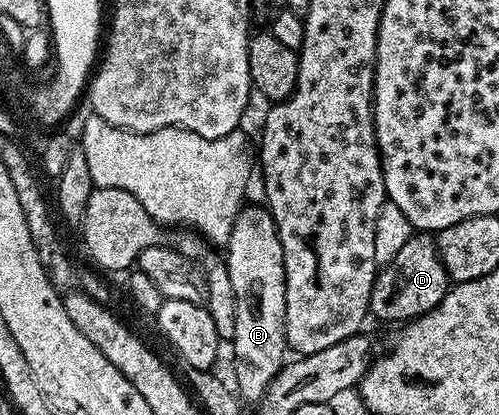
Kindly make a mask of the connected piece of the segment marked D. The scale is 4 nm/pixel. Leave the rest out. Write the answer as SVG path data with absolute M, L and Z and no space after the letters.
M416 230L403 244L402 250L398 250L398 254L391 256L377 271L368 311L380 320L417 320L419 316L434 310L438 302L446 298L449 290L448 271L446 266L442 266L442 258L436 249L435 235Z

